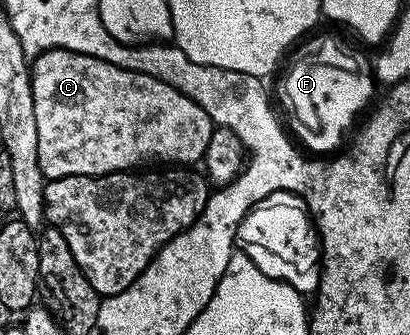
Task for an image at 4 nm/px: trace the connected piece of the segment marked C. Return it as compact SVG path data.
M51 48L47 52L34 57L31 64L31 85L33 86L33 114L37 114L37 158L41 164L41 170L47 180L56 180L66 176L104 176L106 172L125 172L135 170L138 164L147 164L150 160L168 160L171 166L191 166L202 161L205 154L205 146L209 146L209 138L213 131L213 121L209 114L193 98L181 94L169 82L153 78L149 74L134 72L128 68L122 68L116 64L105 62L101 58L93 58L89 54L70 52L64 48Z

